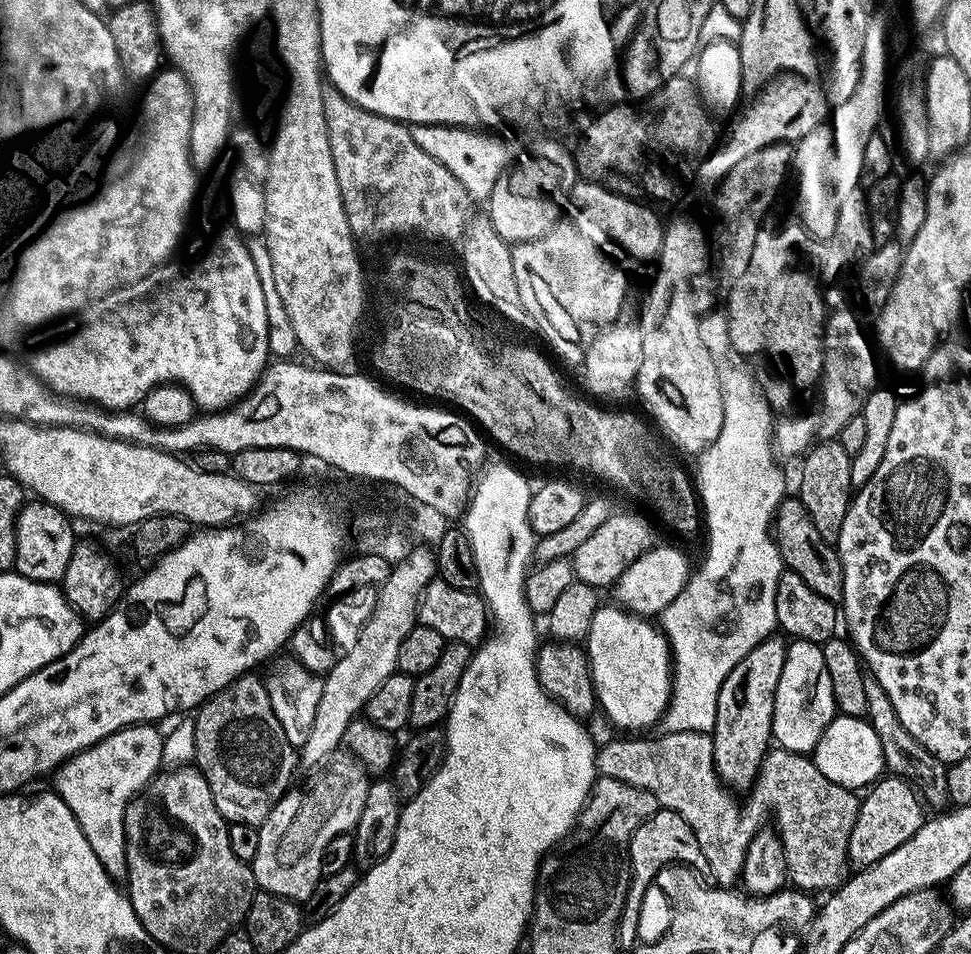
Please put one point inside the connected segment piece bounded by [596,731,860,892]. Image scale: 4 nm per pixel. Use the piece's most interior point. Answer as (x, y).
(814, 816)

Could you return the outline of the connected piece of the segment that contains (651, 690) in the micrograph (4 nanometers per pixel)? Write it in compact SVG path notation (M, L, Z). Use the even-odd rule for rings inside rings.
M620 606L597 607L592 615L586 637L588 671L592 678L592 690L596 694L599 711L605 712L620 728L642 728L656 723L668 707L672 691L673 665L670 663L668 637L642 615L635 615Z

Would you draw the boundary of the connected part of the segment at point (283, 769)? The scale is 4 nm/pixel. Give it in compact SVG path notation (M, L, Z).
M256 674L237 676L225 688L213 693L195 709L194 764L206 778L210 794L214 794L214 806L218 806L218 814L222 814L222 818L228 824L259 826L293 783L292 771L296 768L296 760L298 764L298 752L286 738L286 730L282 730L282 722L278 722L274 706L270 706L270 694L263 679L259 675L257 677L252 675Z

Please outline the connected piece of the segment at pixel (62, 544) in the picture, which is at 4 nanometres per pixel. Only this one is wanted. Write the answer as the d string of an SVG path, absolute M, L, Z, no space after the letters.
M29 499L16 516L15 571L31 580L59 581L66 570L66 562L70 562L72 548L78 542L77 537L72 537L72 528L68 523L70 520L63 508L47 500Z

